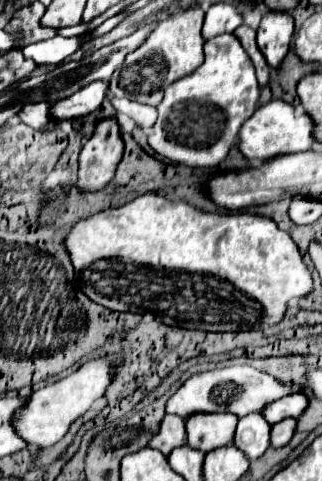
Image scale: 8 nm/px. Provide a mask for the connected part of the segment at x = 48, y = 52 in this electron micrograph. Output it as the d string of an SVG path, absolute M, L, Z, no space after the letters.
M52 37L46 41L30 43L22 49L24 57L34 59L38 65L60 65L80 47L78 37Z

